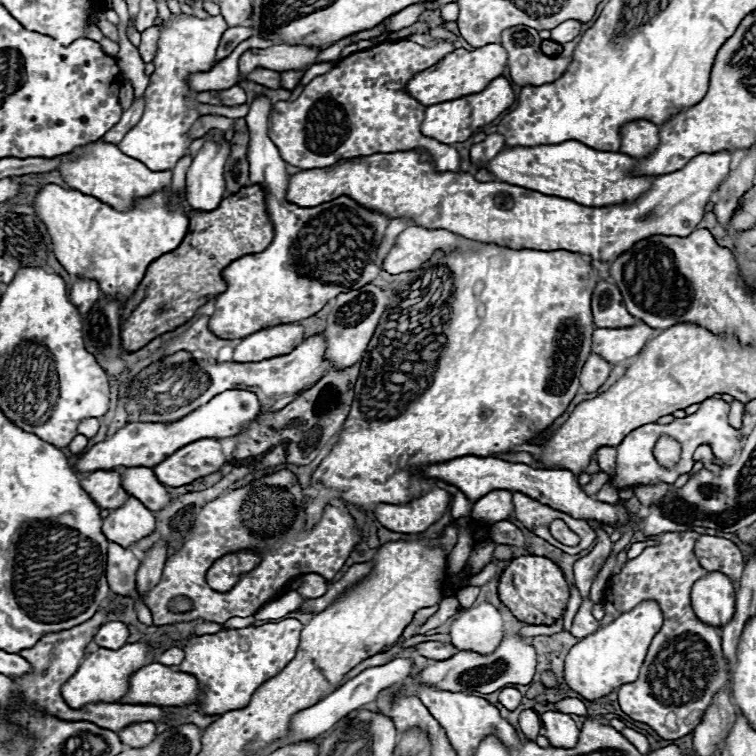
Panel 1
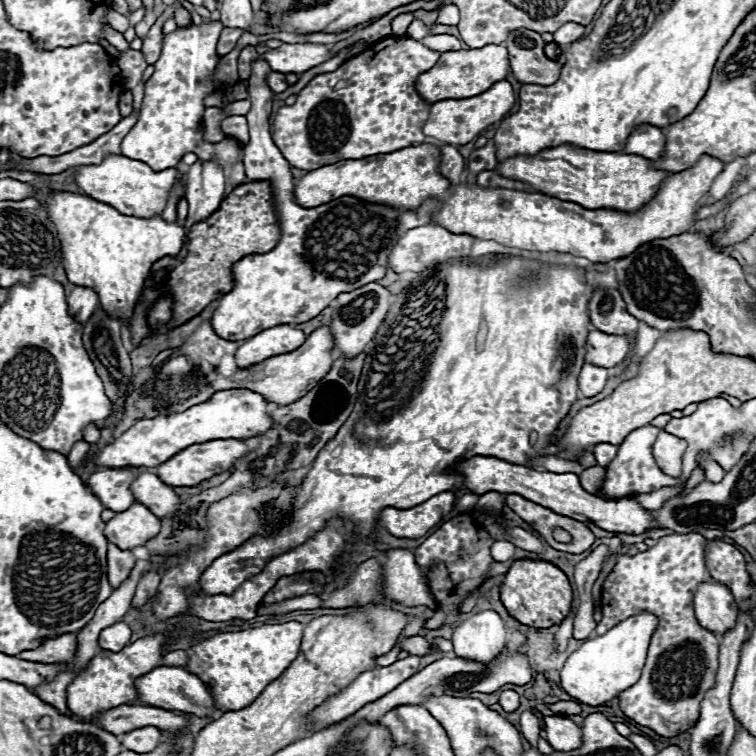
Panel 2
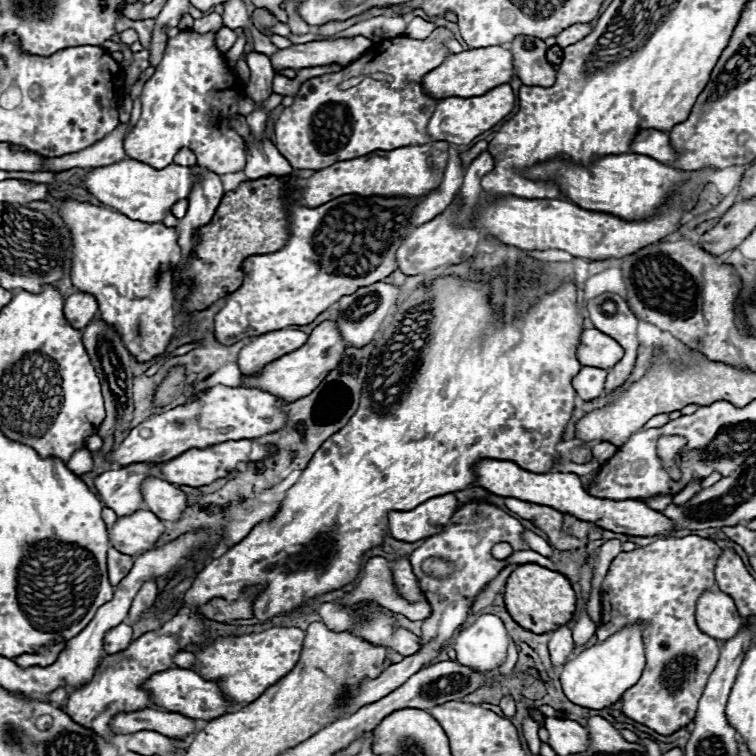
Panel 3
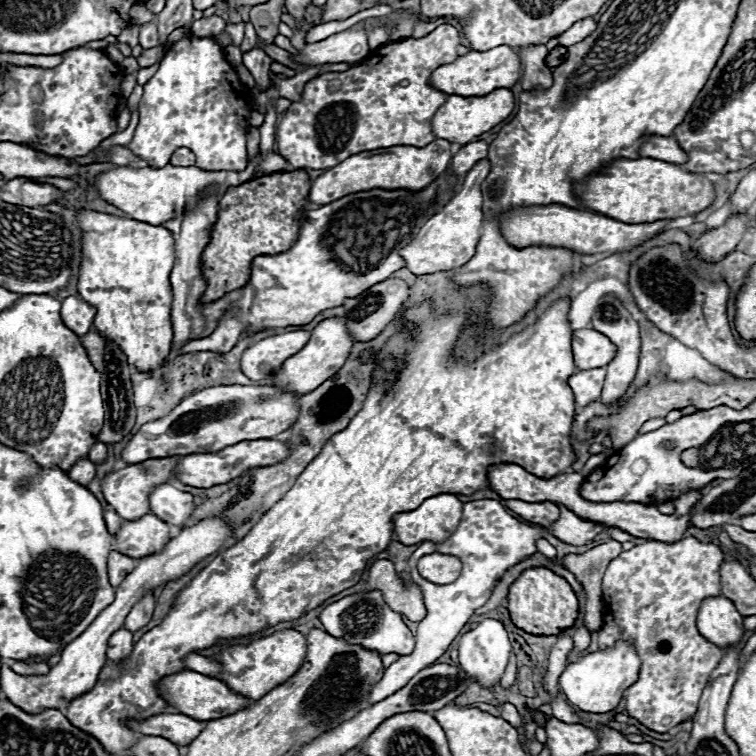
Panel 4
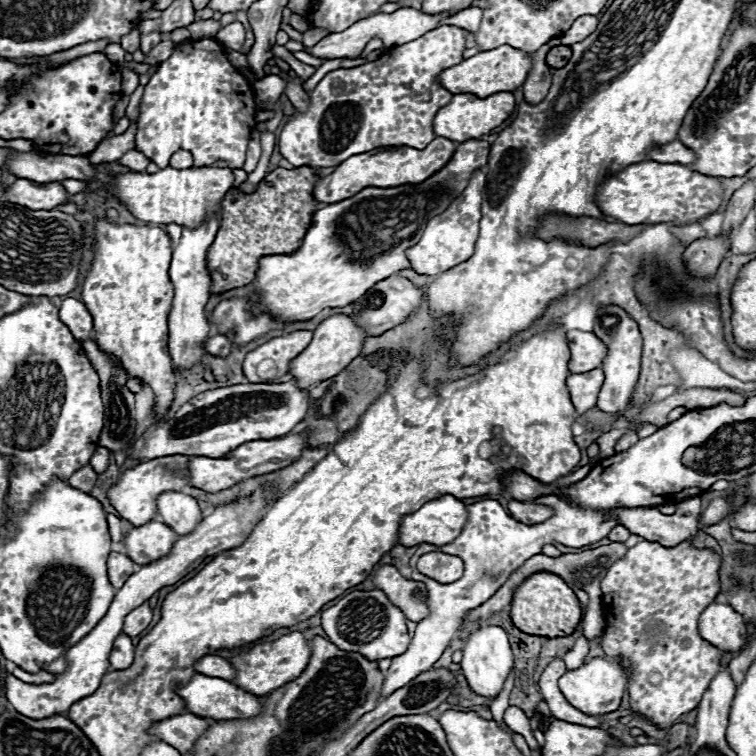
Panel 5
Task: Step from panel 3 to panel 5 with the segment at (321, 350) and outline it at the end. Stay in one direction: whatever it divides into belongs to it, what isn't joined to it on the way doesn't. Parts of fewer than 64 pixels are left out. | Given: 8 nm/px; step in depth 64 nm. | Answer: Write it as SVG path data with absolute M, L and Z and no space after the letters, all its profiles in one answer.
M334 314L314 330L310 346L302 354L298 354L298 358L294 358L294 362L290 364L290 376L298 378L298 386L302 388L310 388L316 382L332 378L334 374L340 374L360 354L366 338L366 330L354 320L354 316Z

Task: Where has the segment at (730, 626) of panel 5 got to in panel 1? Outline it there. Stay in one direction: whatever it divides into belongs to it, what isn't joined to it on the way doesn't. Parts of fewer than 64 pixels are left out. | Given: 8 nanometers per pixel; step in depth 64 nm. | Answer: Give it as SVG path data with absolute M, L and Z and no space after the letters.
M706 574L692 586L692 608L704 624L724 628L736 612L734 584L724 574Z

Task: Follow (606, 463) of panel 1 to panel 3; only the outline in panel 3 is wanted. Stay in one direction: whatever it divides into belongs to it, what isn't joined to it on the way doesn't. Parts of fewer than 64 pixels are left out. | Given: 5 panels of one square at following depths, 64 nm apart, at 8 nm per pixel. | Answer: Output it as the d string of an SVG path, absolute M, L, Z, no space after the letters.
M596 444L592 446L592 454L598 462L606 462L606 458L610 458L610 452L616 452L618 448L614 444Z

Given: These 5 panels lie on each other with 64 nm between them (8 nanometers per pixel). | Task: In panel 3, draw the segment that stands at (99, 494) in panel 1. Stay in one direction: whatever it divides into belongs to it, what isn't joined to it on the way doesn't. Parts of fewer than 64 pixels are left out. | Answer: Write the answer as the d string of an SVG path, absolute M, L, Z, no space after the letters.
M144 462L130 464L120 470L108 470L94 480L98 494L102 496L104 504L112 508L118 516L130 516L144 508L144 498L140 490L142 482L150 476L158 476L164 464L166 462Z

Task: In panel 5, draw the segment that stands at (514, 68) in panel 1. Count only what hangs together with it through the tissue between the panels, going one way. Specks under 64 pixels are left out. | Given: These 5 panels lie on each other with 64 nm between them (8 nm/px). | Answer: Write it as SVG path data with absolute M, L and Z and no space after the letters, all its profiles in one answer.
M546 43L540 47L540 50L536 50L532 54L534 64L532 64L532 70L530 70L526 82L522 84L524 100L530 102L530 104L542 102L542 98L546 96L546 90L550 88L552 72L550 72L550 66L545 62L546 55L550 49L551 47Z

